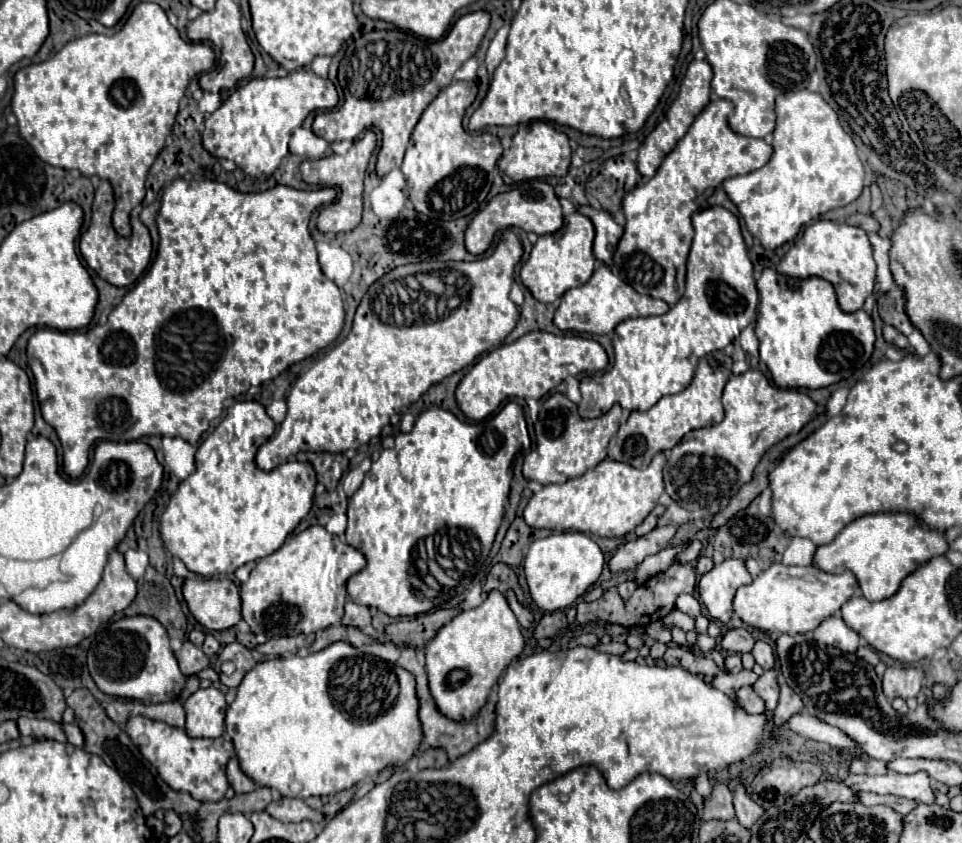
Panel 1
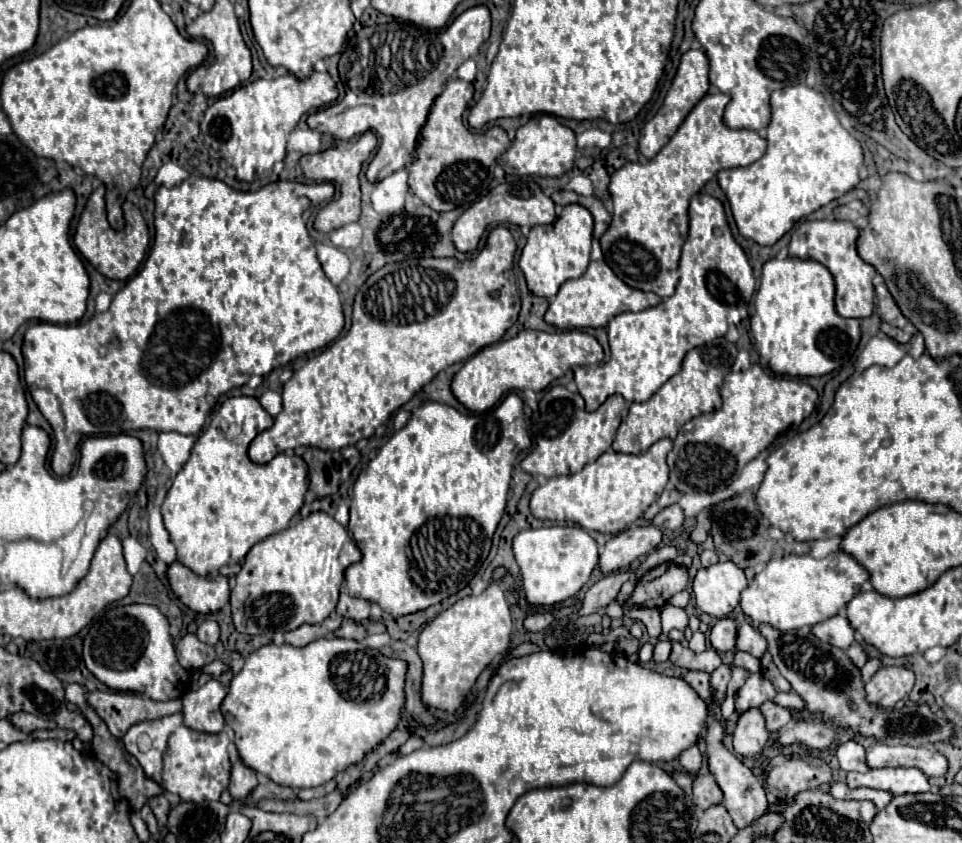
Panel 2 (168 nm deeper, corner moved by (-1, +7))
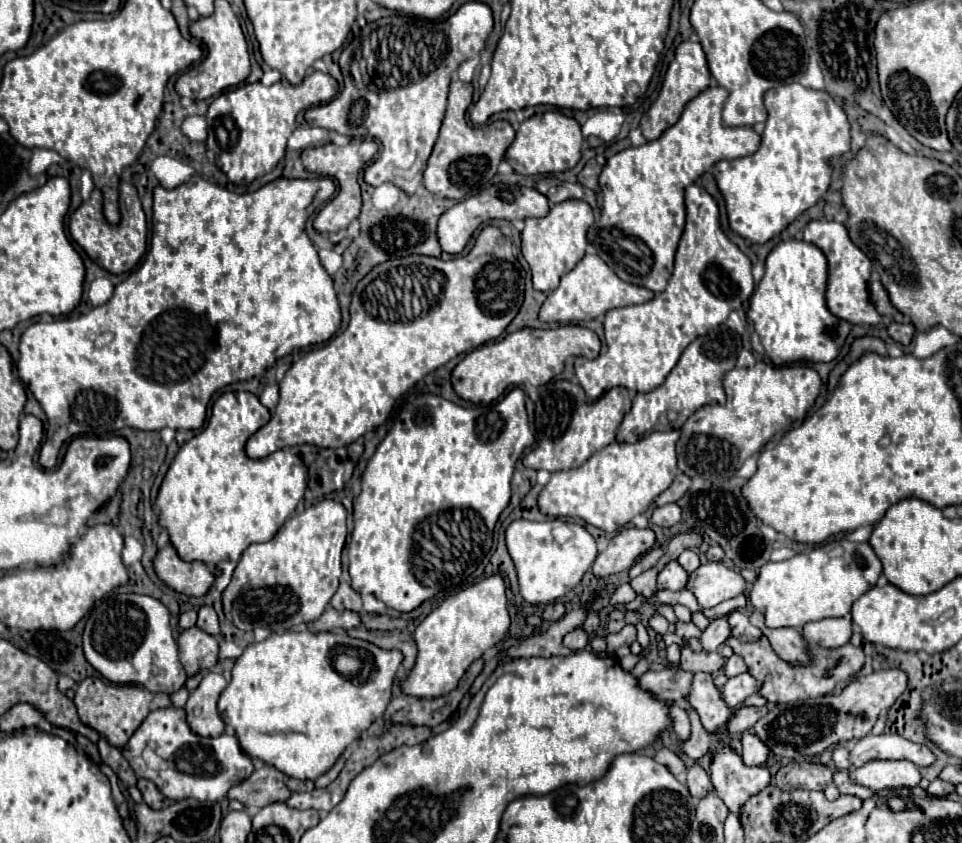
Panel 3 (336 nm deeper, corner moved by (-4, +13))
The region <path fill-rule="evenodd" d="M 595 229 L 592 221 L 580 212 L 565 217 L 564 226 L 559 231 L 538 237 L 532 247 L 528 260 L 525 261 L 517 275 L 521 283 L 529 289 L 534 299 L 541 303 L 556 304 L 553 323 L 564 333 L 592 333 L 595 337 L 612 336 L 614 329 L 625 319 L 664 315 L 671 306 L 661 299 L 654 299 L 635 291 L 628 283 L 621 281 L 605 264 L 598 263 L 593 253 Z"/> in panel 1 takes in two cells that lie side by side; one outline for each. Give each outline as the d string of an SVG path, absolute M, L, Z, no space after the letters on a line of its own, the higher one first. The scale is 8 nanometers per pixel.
M580 212L565 217L564 226L559 231L538 237L528 260L517 275L521 283L529 289L534 299L541 303L556 304L569 289L581 287L592 277L598 261L593 253L595 229L592 221Z
M605 264L595 266L592 277L581 287L569 289L560 301L553 323L564 333L592 333L595 337L612 336L614 329L625 319L664 315L671 306L661 299L654 299L635 291L628 283L621 281Z

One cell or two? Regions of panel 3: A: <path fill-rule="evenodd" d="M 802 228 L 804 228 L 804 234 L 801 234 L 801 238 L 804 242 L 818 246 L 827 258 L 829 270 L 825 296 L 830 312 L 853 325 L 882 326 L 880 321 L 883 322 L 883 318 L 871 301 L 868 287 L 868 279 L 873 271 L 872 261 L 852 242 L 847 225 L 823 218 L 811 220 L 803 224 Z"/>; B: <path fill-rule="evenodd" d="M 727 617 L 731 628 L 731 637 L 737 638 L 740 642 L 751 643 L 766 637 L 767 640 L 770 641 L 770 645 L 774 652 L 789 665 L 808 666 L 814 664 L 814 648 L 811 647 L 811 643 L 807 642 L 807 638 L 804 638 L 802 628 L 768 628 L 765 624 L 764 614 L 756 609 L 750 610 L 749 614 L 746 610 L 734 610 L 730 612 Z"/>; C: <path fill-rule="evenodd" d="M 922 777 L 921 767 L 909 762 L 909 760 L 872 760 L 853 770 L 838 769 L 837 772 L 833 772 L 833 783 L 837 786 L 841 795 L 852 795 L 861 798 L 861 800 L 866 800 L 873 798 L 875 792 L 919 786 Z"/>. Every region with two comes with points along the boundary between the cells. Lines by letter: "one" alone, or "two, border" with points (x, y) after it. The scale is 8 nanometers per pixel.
A: one
B: two, border (749, 614), (749, 621), (760, 630), (763, 636)
C: two, border (850, 770), (848, 774), (854, 781), (869, 787), (874, 792)

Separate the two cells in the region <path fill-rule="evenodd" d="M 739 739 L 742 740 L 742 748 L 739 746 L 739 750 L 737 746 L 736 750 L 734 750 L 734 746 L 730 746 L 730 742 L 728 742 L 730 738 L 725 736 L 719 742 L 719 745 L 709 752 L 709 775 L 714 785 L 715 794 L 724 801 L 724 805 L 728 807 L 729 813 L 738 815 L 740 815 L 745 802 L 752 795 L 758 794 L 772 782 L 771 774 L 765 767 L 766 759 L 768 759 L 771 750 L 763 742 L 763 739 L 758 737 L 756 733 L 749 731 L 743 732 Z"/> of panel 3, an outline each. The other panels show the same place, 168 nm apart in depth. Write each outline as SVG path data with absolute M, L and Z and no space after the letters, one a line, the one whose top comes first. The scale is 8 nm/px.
M749 731L743 732L739 739L742 740L742 748L739 746L739 750L744 764L747 766L765 765L771 750L763 739Z
M725 736L725 738L719 742L719 745L709 752L709 775L714 785L715 794L724 801L724 805L728 807L729 813L740 815L745 802L747 802L752 795L756 795L764 790L764 787L772 782L772 777L765 765L747 766L744 764L740 750L738 750L737 746L736 750L734 750L734 746L730 746L729 740L730 738Z

